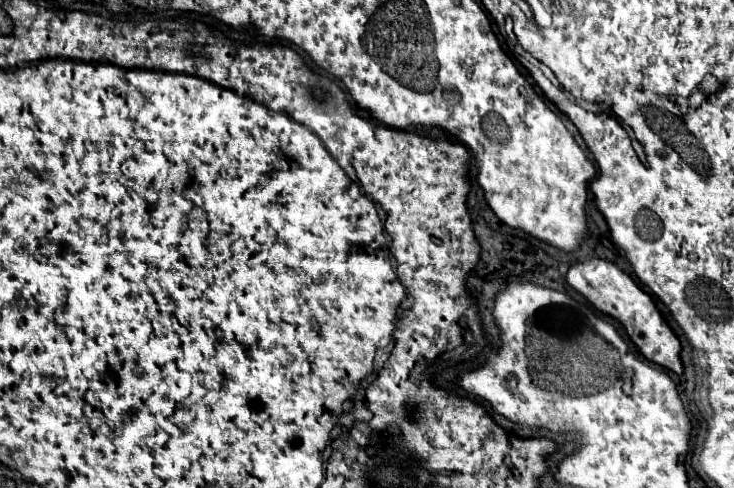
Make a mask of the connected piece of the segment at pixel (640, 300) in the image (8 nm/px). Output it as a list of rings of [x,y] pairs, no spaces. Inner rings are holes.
[[[589,259],[585,263],[575,263],[567,273],[567,283],[575,291],[579,291],[585,299],[589,299],[601,313],[607,313],[613,319],[617,319],[621,323],[621,327],[625,329],[627,337],[637,345],[639,353],[647,361],[657,363],[677,375],[683,373],[683,363],[679,357],[681,343],[679,343],[677,335],[671,331],[667,321],[661,317],[653,299],[645,291],[641,291],[633,283],[633,279],[629,275],[625,275],[619,267],[615,267],[613,263],[609,263],[605,259]]]

